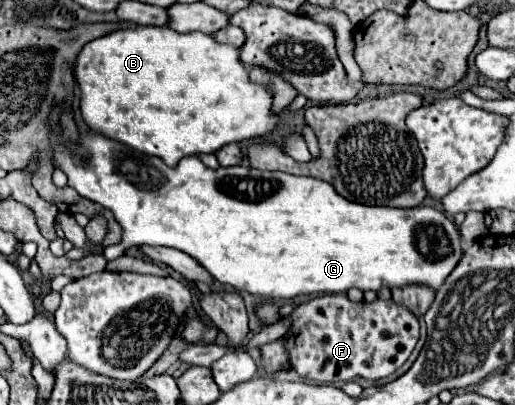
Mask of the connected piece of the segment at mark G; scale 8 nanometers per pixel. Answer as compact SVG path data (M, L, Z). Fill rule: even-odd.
M88 132L80 136L82 144L80 148L68 148L68 146L60 146L56 138L52 138L54 142L54 164L66 172L68 176L68 186L76 188L78 194L86 196L88 200L98 202L104 208L110 208L114 212L114 218L120 222L120 226L124 228L122 234L122 242L118 246L110 246L104 248L104 256L108 260L114 260L118 256L124 254L124 250L128 250L130 246L138 246L138 244L148 244L148 246L170 246L176 250L182 250L186 254L190 254L192 258L196 258L220 284L230 284L240 292L248 292L258 296L260 300L290 300L296 298L300 294L340 294L346 292L350 288L358 288L362 292L374 290L378 292L380 288L388 286L388 288L404 288L406 284L426 284L428 288L438 290L446 276L456 268L456 264L462 258L462 250L460 250L460 232L454 226L454 222L450 218L446 218L446 214L434 210L434 208L426 208L426 206L416 206L416 208L390 208L390 206L362 206L358 202L348 202L346 198L342 198L330 182L318 180L318 178L306 178L306 176L294 176L294 174L284 174L284 172L268 172L268 170L254 170L250 166L230 166L230 168L208 168L202 164L202 160L198 156L190 156L184 158L178 166L170 168L164 164L162 158L158 156L146 156L142 152L136 152L132 148L122 146L116 140L104 138L96 132Z

